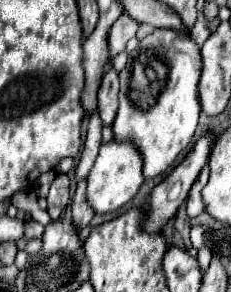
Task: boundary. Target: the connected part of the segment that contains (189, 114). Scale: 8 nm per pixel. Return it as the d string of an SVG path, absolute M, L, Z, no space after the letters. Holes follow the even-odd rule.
M156 29L150 37L144 37L138 51L130 53L128 65L120 71L120 109L112 125L114 139L130 141L140 149L144 159L144 177L156 177L166 171L194 137L200 115L200 75L202 57L198 45L190 37L172 33L170 29ZM146 55L154 57L148 57L146 61ZM154 59L166 63L168 77L146 75L146 69L156 69Z

